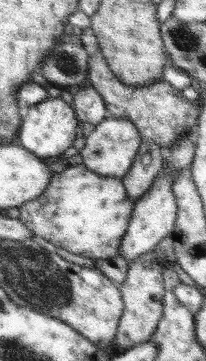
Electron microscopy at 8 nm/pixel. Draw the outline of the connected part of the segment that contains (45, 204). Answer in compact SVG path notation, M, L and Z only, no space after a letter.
M70 165L61 174L52 173L42 194L20 205L18 210L20 221L34 235L72 254L96 259L118 257L134 204L121 178L96 174L83 165Z

